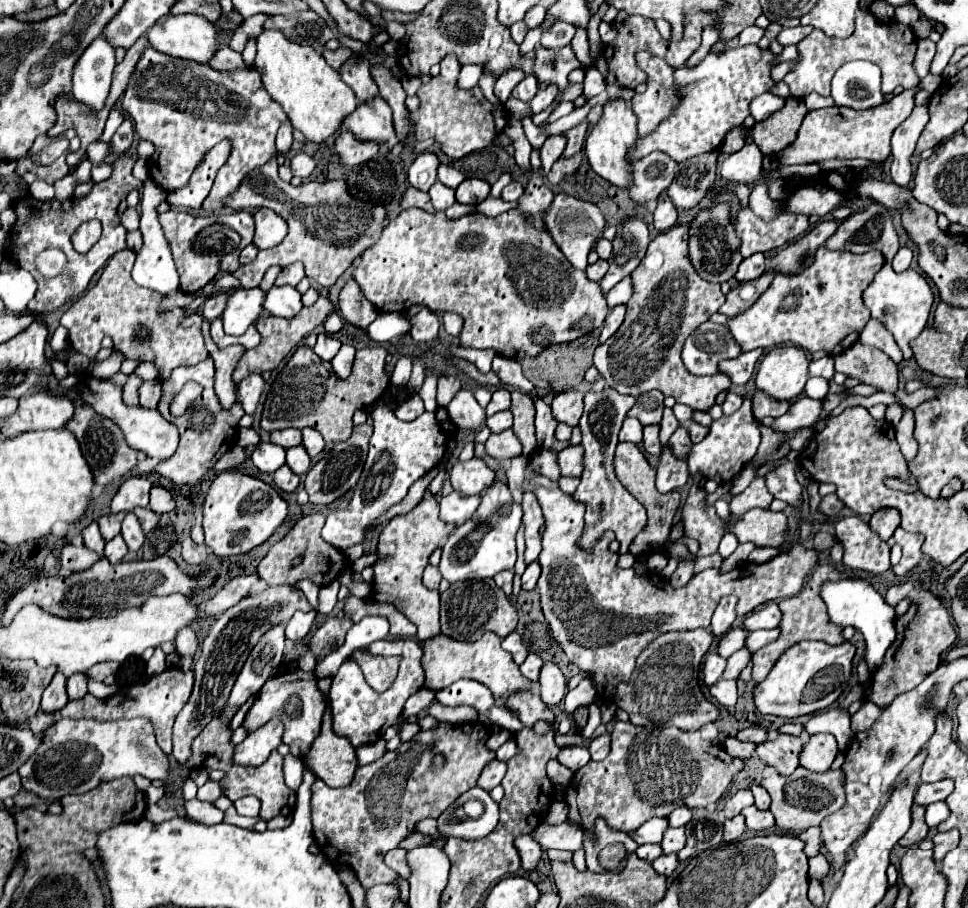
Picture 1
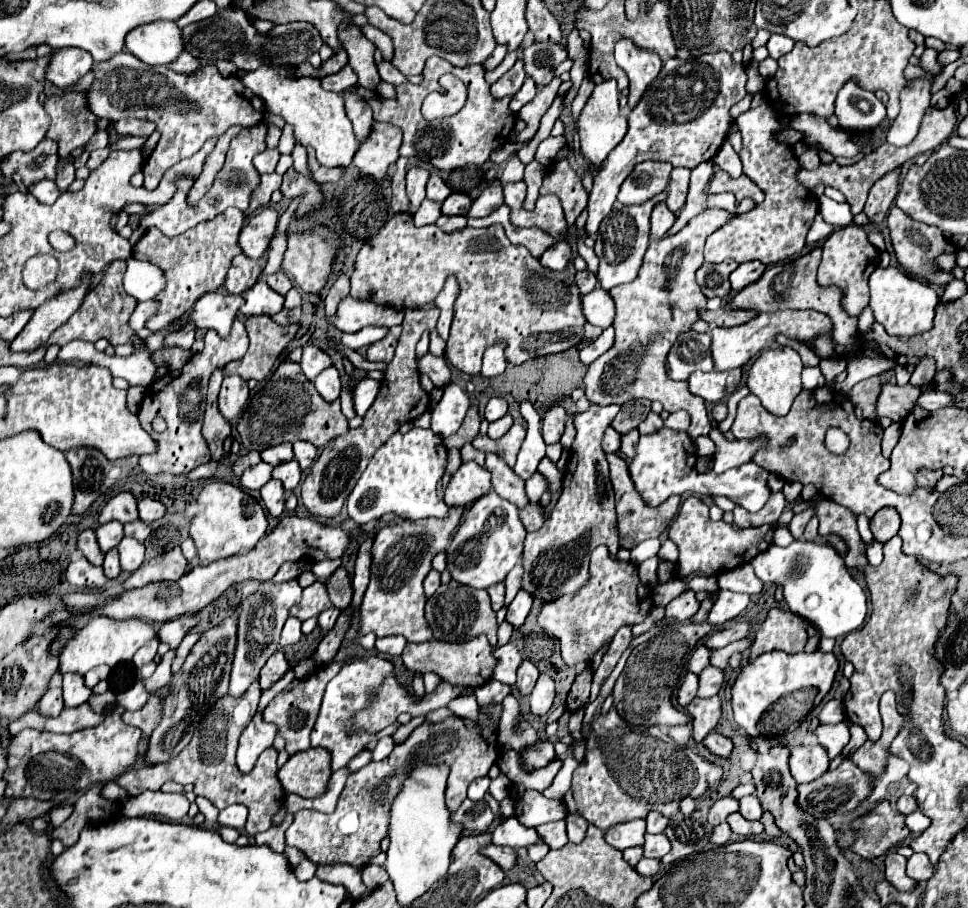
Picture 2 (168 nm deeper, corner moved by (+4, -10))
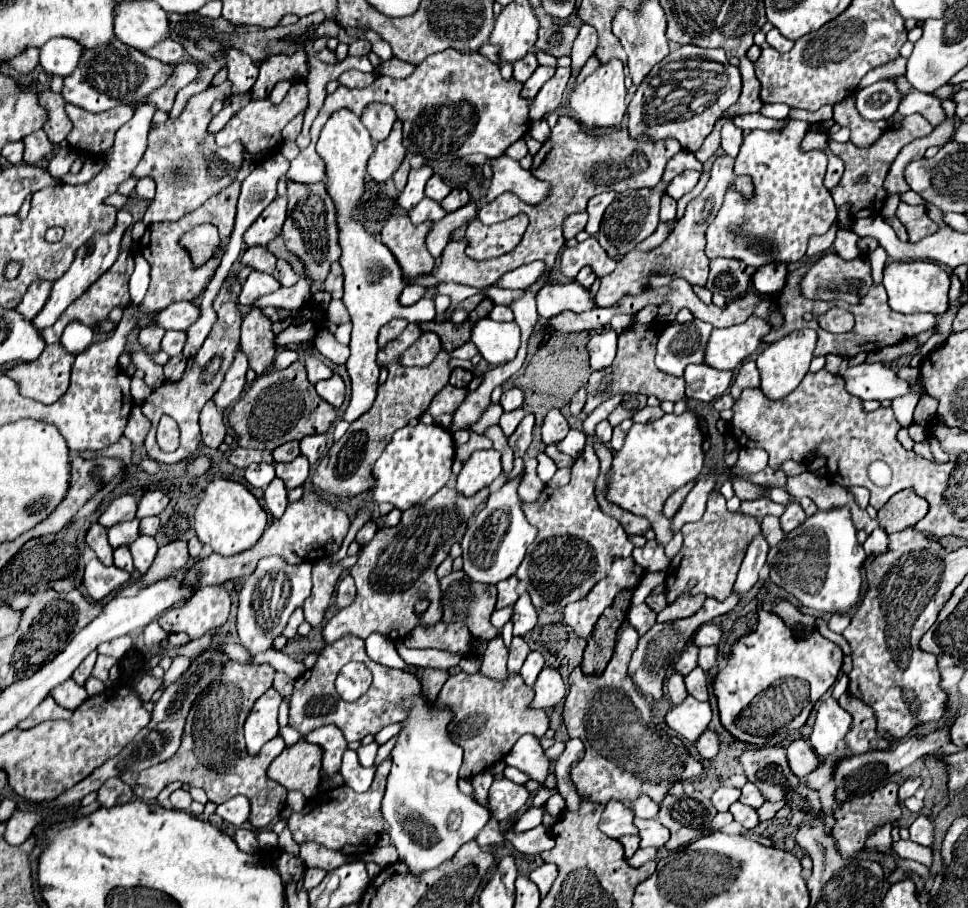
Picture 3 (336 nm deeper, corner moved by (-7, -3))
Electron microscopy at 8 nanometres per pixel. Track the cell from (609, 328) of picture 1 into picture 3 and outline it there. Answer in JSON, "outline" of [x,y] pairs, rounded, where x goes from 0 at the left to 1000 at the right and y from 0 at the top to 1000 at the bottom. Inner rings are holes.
{"outline":[[[623,363],[621,368],[615,368],[608,374],[608,392],[611,392],[611,405],[613,407],[621,407],[625,403],[629,403],[635,394],[635,385],[637,385],[637,366],[635,363]]]}

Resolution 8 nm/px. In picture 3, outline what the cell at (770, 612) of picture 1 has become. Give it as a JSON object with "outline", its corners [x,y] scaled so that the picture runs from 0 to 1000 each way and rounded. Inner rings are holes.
{"outline":[[[726,687],[722,692],[722,696],[718,698],[716,707],[720,711],[737,711],[737,709],[743,709],[747,703],[747,692],[741,689],[741,687]]]}

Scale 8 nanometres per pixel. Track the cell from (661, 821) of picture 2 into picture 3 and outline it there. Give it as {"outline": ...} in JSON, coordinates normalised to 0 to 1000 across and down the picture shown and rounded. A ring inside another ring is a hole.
{"outline":[[[664,877],[664,879],[660,879],[660,883],[654,883],[654,885],[650,885],[650,888],[656,892],[658,901],[679,903],[679,896],[681,896],[681,885],[679,885],[679,883],[675,883],[670,877]]]}

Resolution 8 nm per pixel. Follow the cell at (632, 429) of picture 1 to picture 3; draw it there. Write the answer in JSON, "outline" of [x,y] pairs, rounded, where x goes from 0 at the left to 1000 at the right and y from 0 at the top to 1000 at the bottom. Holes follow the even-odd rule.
{"outline":[[[623,463],[623,465],[619,465],[615,478],[617,478],[617,482],[619,482],[623,489],[629,489],[629,487],[631,487],[631,480],[633,480],[633,469],[631,469],[627,463]]]}

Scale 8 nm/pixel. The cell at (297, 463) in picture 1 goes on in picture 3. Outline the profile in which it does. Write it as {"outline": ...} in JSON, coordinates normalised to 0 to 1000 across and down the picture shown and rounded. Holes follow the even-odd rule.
{"outline":[[[307,502],[303,509],[299,511],[286,511],[284,513],[286,524],[294,531],[296,540],[303,540],[307,535],[313,535],[313,531],[319,524],[319,509],[315,502]]]}

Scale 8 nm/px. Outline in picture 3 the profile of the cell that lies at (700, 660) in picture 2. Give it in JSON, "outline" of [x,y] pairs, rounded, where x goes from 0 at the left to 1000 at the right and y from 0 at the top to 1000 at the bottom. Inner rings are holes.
{"outline":[[[718,709],[710,711],[710,716],[706,720],[701,720],[701,725],[697,729],[697,738],[704,742],[712,742],[714,738],[718,738],[722,733],[720,725],[722,725],[722,711],[718,711]]]}

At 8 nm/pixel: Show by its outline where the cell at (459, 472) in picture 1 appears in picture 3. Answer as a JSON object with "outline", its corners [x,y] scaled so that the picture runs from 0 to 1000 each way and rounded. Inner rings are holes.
{"outline":[[[493,496],[478,511],[476,522],[472,524],[472,542],[478,546],[493,544],[518,524],[518,520],[518,500],[513,496]]]}

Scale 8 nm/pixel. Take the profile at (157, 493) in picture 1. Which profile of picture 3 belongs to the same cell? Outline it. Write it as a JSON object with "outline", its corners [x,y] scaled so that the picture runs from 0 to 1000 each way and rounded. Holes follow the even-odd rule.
{"outline":[[[158,540],[158,542],[152,542],[146,553],[144,553],[144,562],[142,562],[142,570],[150,570],[150,568],[162,568],[166,566],[166,562],[175,555],[175,546],[164,542],[164,540]]]}

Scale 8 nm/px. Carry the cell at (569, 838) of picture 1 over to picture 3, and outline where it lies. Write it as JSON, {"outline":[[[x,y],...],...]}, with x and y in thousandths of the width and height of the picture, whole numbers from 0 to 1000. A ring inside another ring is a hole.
{"outline":[[[418,769],[416,780],[423,780],[420,793],[412,806],[412,815],[404,828],[406,844],[400,857],[400,870],[396,879],[396,901],[404,927],[412,938],[412,947],[420,952],[420,958],[429,965],[454,956],[466,947],[470,938],[505,907],[507,896],[493,883],[482,879],[472,861],[478,839],[478,826],[462,808],[462,795],[466,784],[449,784],[445,775],[433,769]]]}

